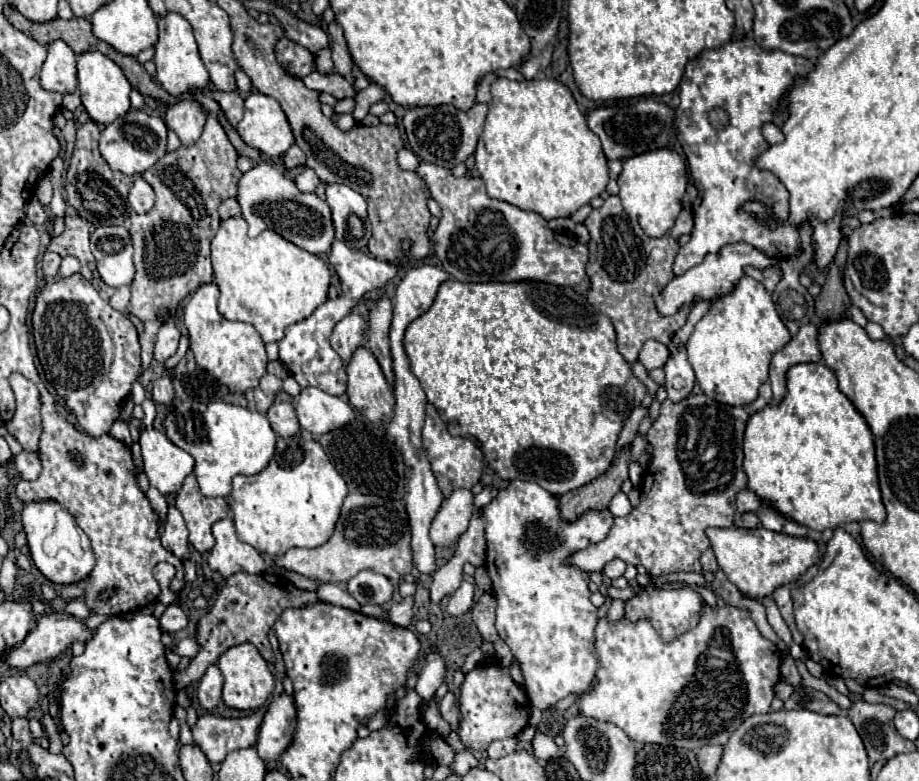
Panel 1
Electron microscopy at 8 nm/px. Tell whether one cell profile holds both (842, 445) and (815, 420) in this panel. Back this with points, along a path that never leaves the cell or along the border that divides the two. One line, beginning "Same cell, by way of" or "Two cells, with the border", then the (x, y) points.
Same cell, by way of (832, 428)

